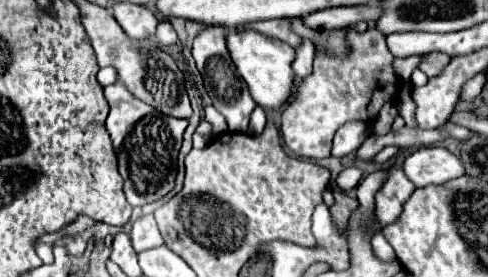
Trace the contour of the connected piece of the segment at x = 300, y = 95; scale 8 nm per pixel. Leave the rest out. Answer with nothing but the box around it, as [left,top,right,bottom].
[283,28,399,158]

